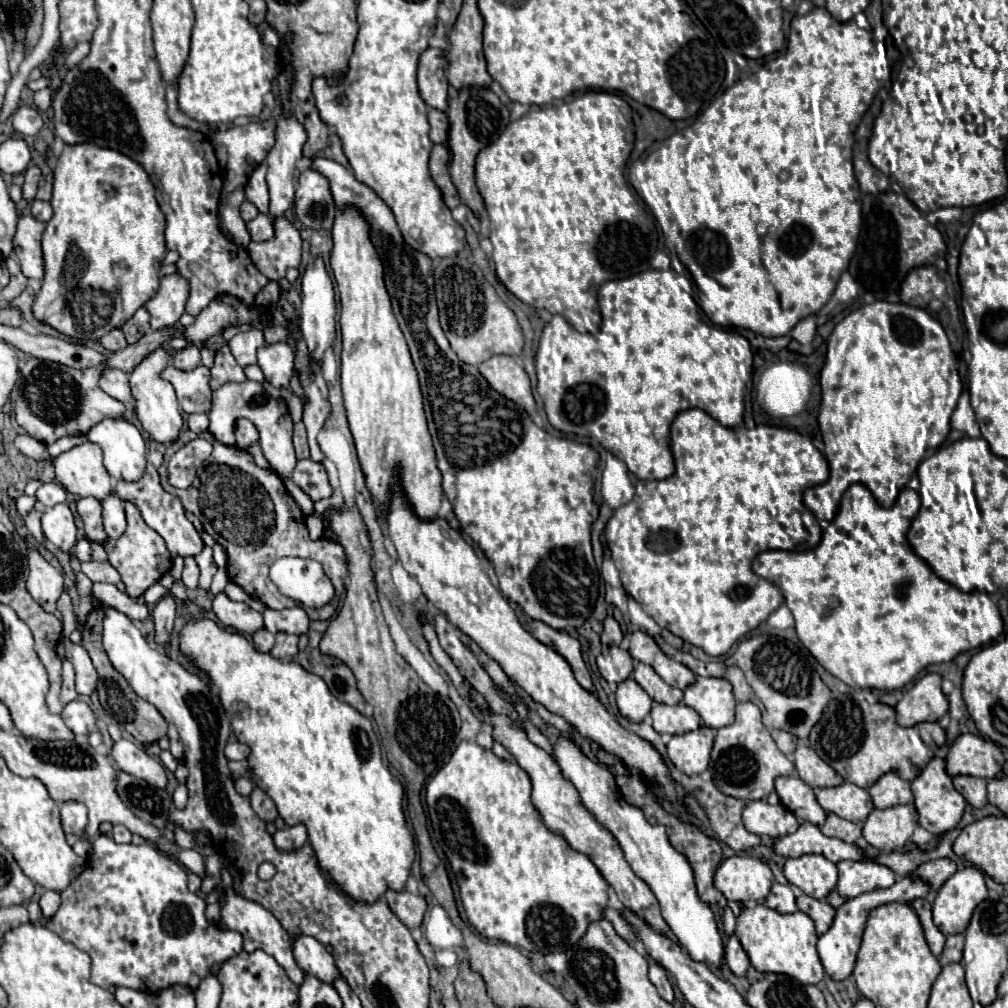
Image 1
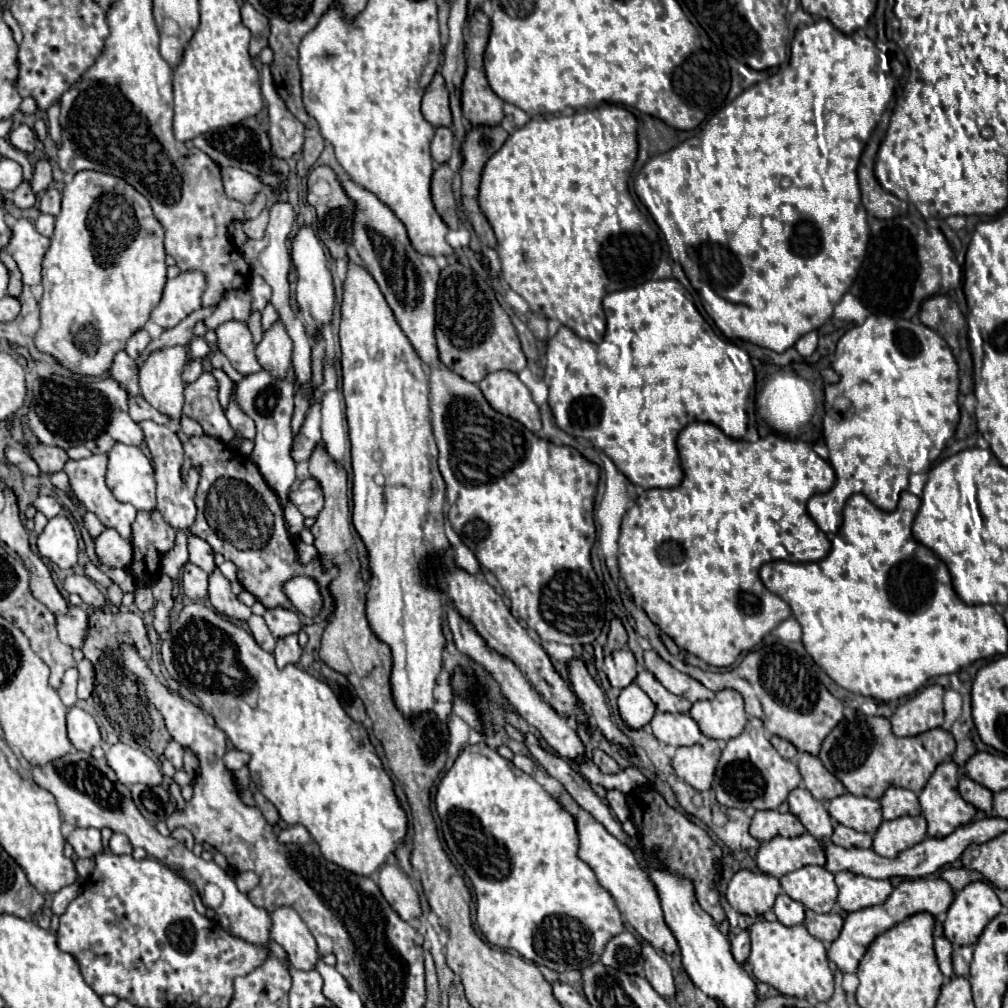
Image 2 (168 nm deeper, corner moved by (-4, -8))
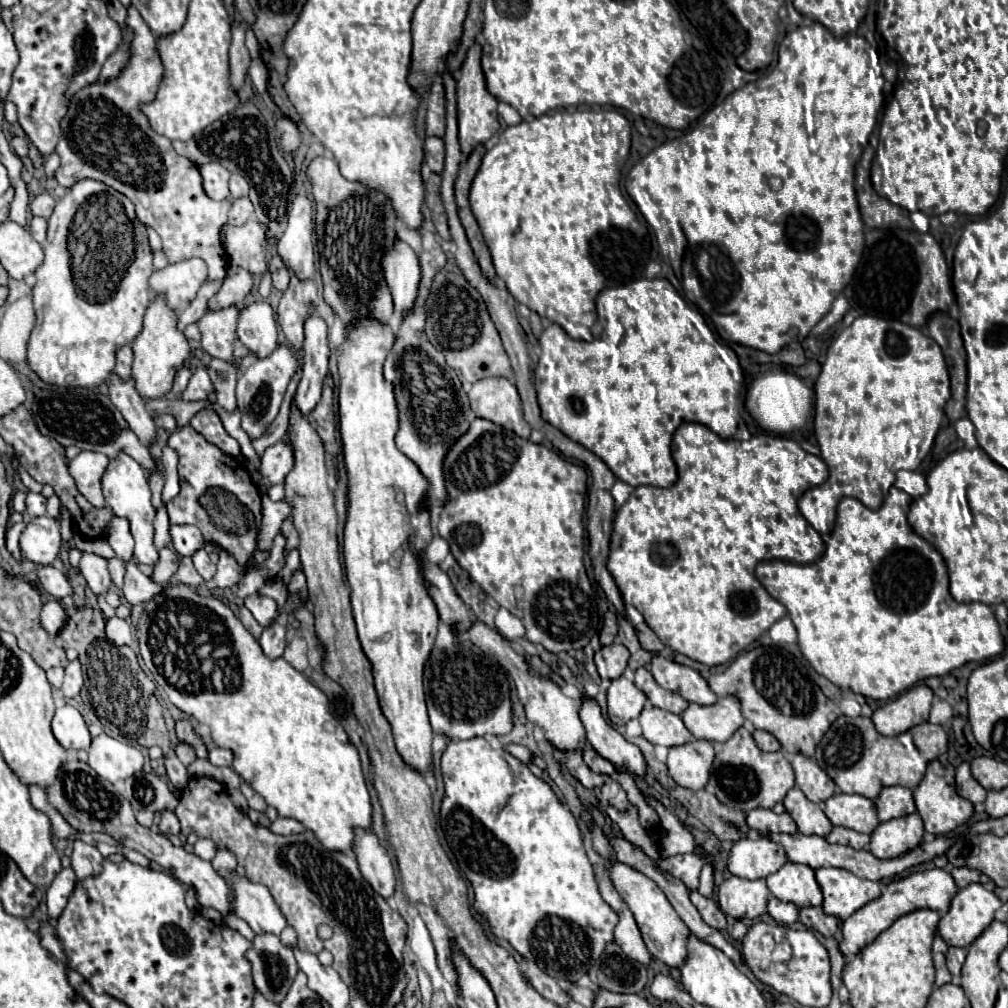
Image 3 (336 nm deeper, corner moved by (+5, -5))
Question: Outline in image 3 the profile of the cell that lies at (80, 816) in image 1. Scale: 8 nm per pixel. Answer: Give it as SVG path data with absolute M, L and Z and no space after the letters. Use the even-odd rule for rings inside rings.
M73 841L73 855L71 855L71 867L77 875L77 879L85 879L89 875L95 875L101 871L101 853L97 847L85 843L85 841Z

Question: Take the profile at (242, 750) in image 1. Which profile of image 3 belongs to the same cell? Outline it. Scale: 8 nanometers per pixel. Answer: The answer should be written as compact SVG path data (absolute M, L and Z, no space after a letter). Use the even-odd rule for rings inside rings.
M215 747L209 751L209 763L211 765L217 765L217 767L229 767L233 761L233 753L231 749L221 749L221 747Z

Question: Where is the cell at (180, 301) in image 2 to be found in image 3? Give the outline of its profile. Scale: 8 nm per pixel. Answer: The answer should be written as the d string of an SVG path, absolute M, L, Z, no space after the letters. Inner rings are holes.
M187 259L175 265L167 265L161 271L155 271L149 279L149 285L157 295L165 297L169 309L179 313L195 299L205 279L207 279L205 261Z

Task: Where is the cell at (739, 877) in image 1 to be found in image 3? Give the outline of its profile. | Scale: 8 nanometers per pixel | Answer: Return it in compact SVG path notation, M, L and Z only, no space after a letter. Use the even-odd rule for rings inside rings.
M729 877L719 885L717 901L725 915L733 919L749 917L755 919L765 913L767 909L767 883L765 879L743 879L743 877Z

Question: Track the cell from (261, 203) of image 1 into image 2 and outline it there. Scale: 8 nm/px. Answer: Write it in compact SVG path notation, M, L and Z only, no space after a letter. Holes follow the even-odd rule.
M222 168L222 184L228 198L248 204L254 200L256 192L262 188L256 176L240 170L240 168Z

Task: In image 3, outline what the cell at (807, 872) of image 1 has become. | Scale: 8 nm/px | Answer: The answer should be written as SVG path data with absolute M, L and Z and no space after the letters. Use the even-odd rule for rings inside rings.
M785 863L777 873L767 877L769 891L797 907L815 907L823 903L823 891L815 879L815 871L807 865Z

